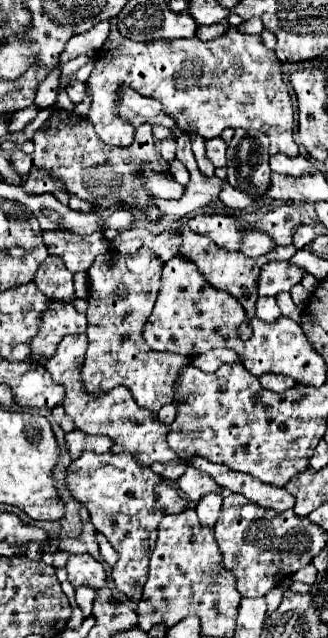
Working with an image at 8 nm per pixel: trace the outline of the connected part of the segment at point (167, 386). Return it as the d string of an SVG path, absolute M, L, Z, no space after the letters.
M141 249L135 255L105 253L97 257L95 265L91 265L91 269L87 271L89 347L85 353L85 363L81 367L81 381L89 395L97 397L117 385L127 385L135 401L149 411L157 413L163 405L171 403L177 373L181 371L181 367L191 363L191 359L177 353L159 353L147 349L141 333L145 317L149 317L159 291L161 265L163 263L149 249Z

